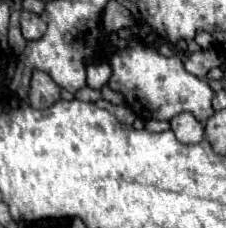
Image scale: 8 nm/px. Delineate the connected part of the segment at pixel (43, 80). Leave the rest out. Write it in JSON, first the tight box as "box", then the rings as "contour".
{"box":[28,69,60,109],"contour":[[[34,69],[30,79],[28,99],[32,107],[38,107],[38,109],[50,107],[60,99],[60,87],[50,79],[50,75],[46,75],[40,69]]]}

